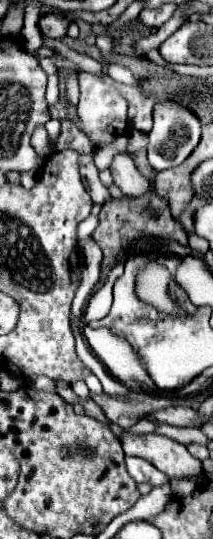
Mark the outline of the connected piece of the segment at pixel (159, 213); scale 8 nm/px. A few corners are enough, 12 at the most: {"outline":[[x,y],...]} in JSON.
{"outline":[[155,191],[109,201],[93,239],[113,261],[139,237],[187,245]]}

